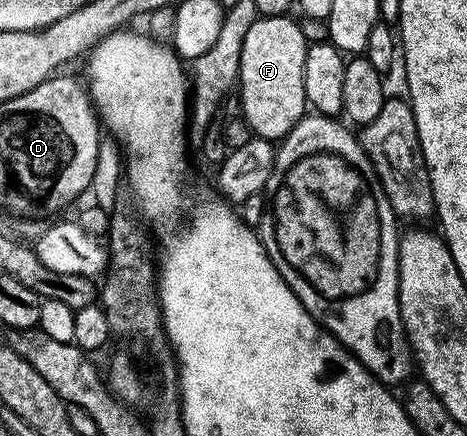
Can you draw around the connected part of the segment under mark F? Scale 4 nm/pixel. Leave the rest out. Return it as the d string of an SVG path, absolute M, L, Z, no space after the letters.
M259 16L245 33L237 77L237 90L243 97L242 117L258 137L282 140L304 117L308 109L305 96L305 56L309 39L291 16Z

